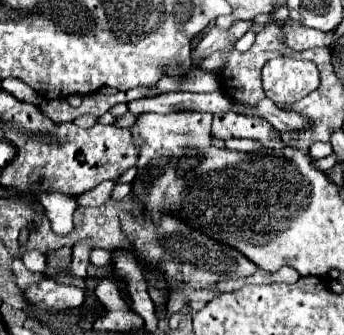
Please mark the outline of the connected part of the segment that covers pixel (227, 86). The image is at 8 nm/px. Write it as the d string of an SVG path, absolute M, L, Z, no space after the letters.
M266 24L260 32L256 34L256 42L252 44L252 48L248 52L238 52L236 48L228 52L226 56L226 64L224 68L218 72L218 82L220 82L220 90L234 102L242 102L242 104L258 104L260 100L266 98L264 90L262 90L262 80L260 80L260 70L262 66L282 54L290 54L292 50L284 44L284 34L282 28L276 24Z

